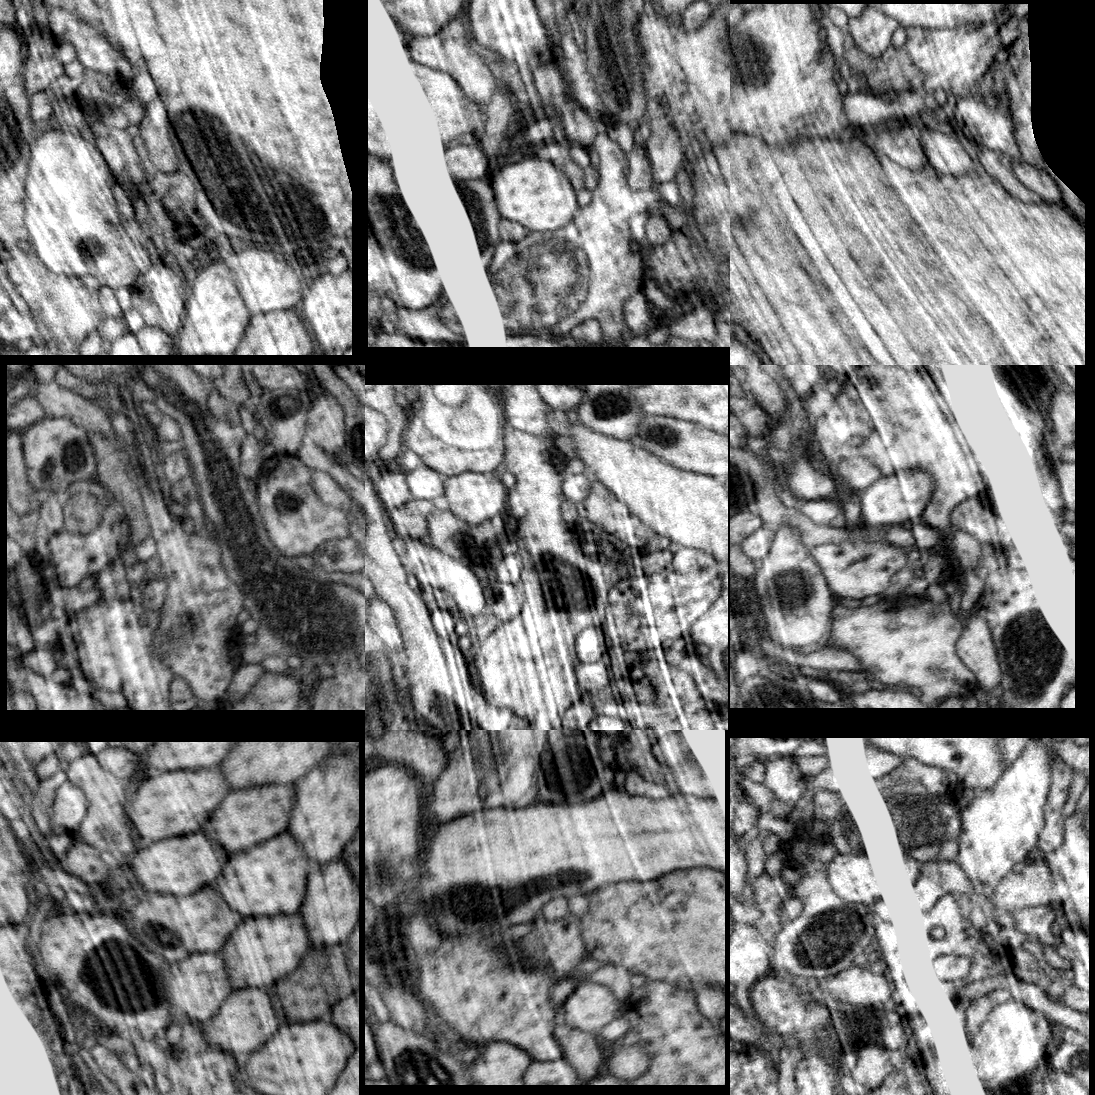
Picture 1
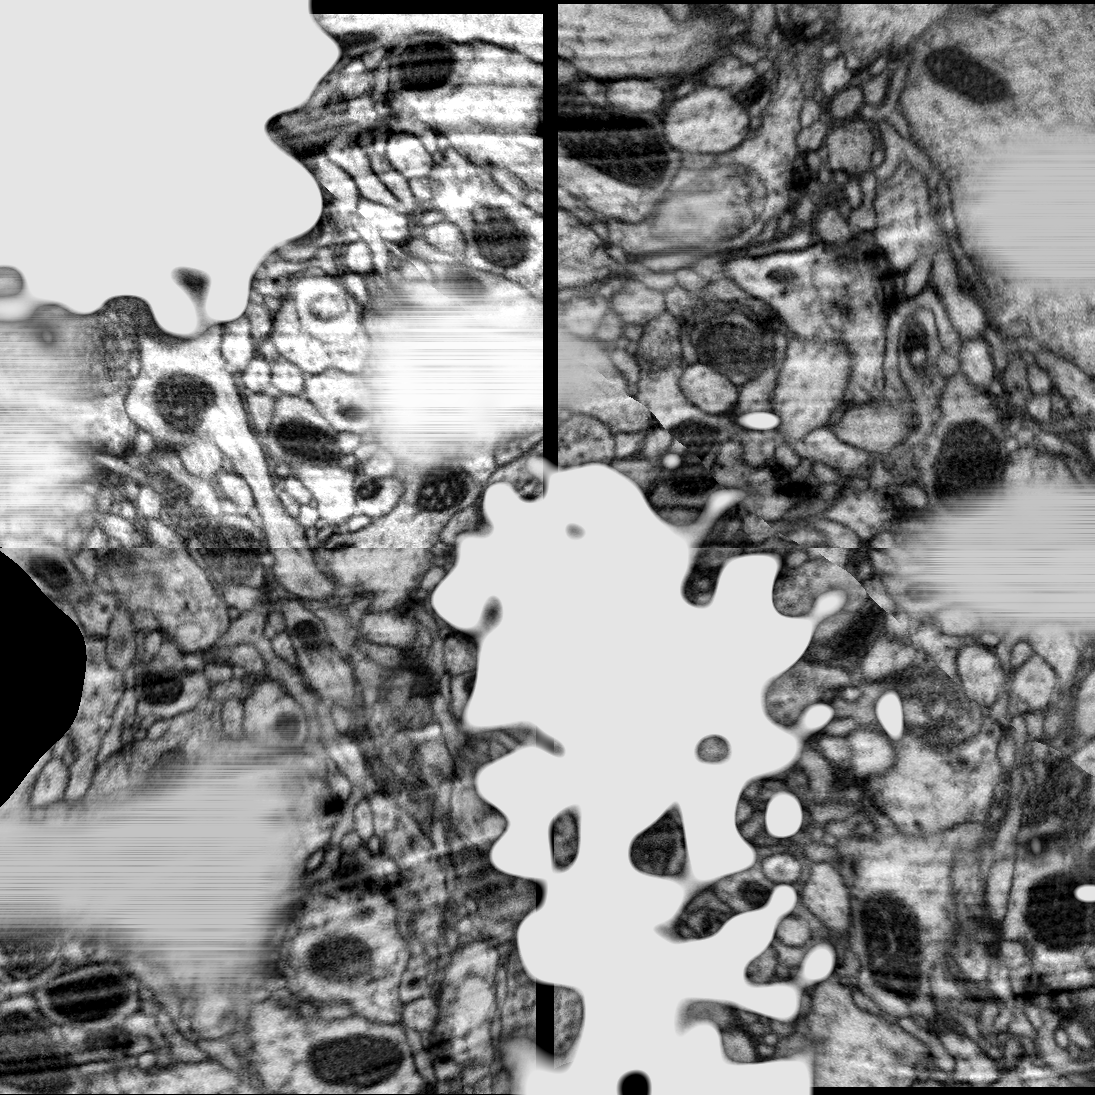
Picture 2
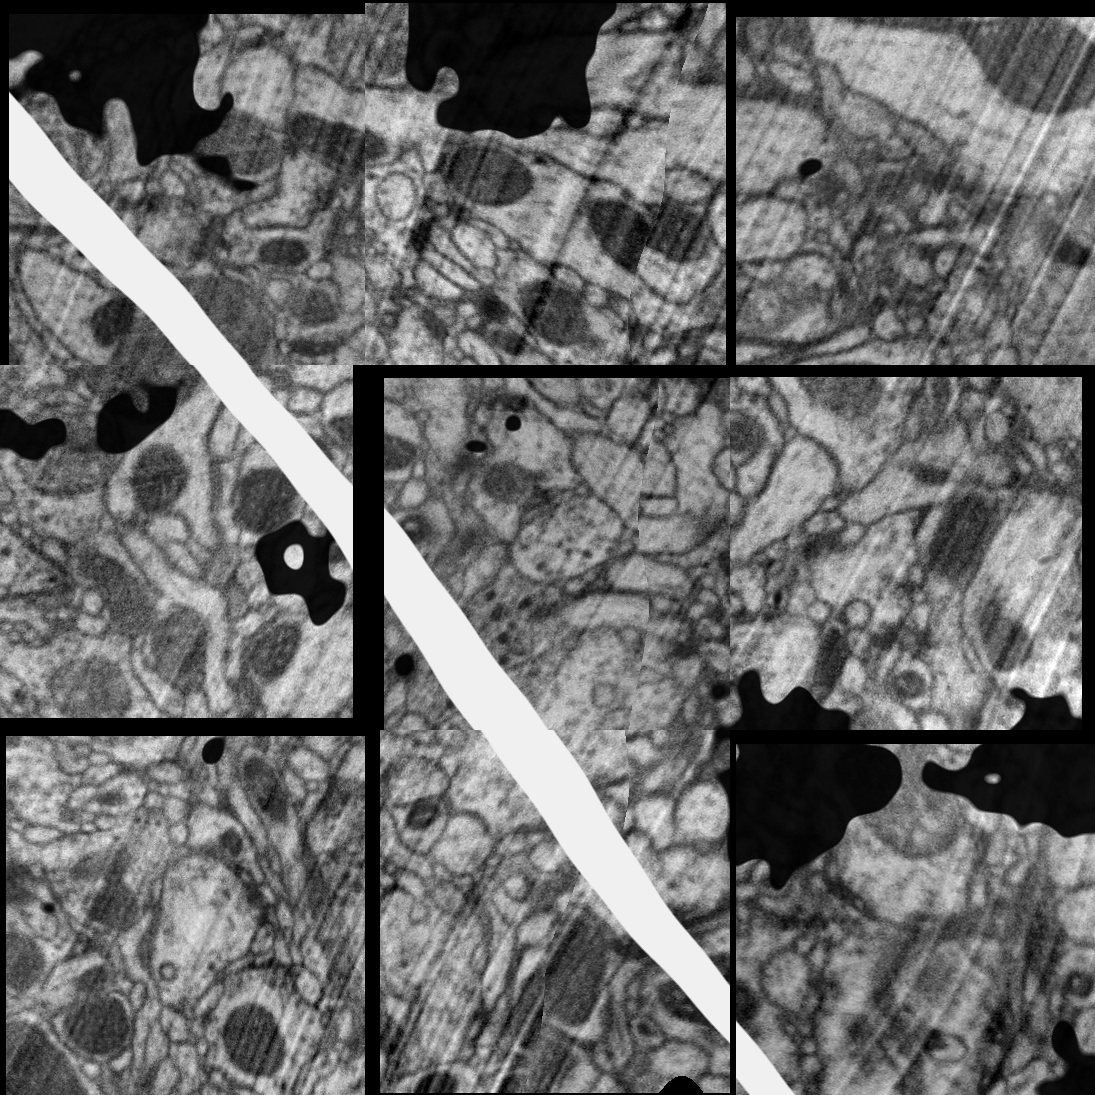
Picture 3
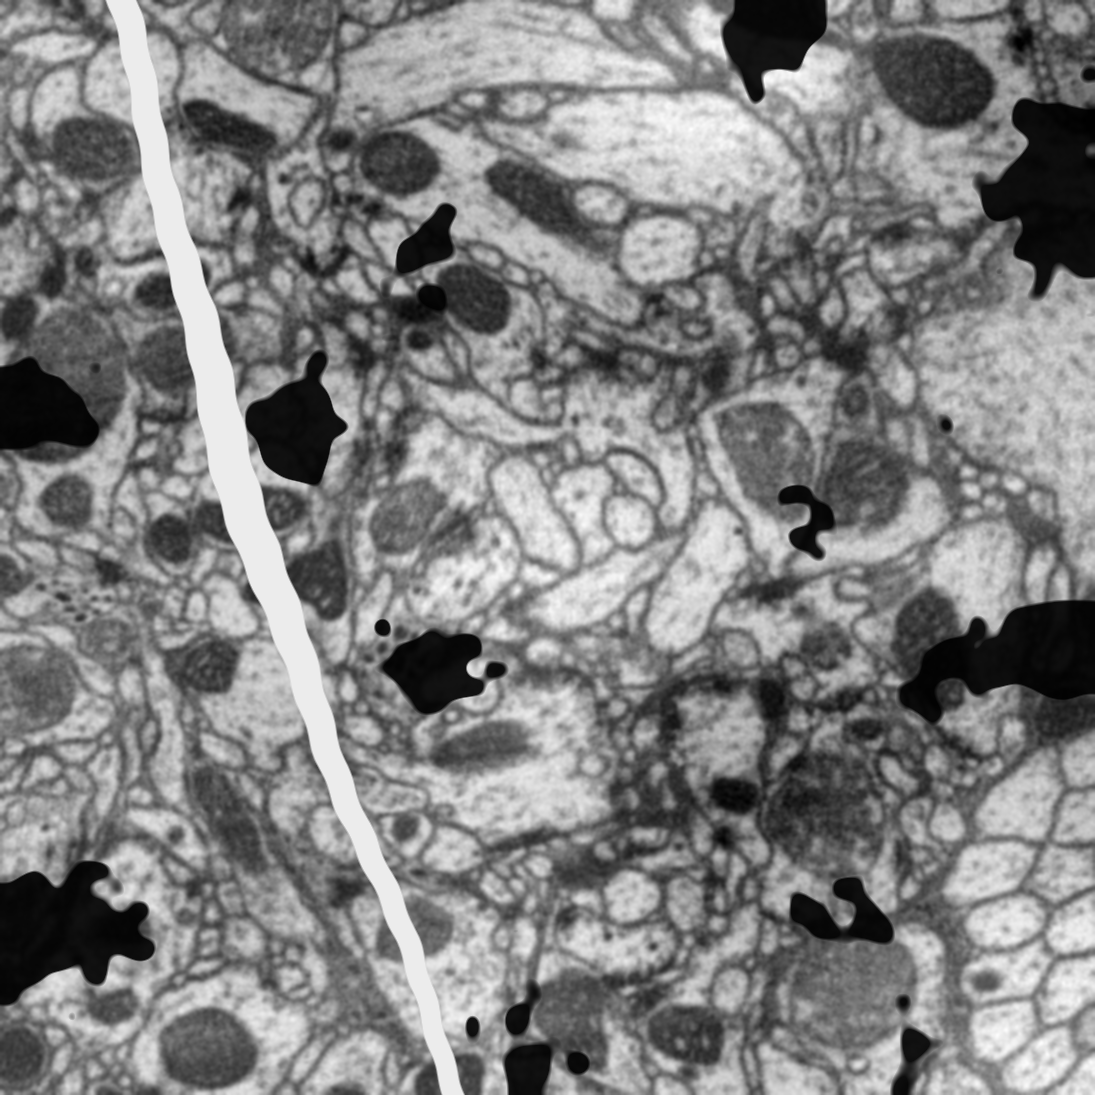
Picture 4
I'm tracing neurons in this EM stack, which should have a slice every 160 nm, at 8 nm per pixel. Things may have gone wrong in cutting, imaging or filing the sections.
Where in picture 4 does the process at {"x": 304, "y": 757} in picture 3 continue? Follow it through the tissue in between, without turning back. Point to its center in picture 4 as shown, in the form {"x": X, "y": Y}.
{"x": 226, "y": 753}

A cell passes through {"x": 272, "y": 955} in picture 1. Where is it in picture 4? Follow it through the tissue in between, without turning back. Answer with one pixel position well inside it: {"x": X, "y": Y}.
{"x": 1074, "y": 982}

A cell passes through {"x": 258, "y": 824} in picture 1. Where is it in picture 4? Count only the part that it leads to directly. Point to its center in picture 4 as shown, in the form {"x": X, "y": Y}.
{"x": 1065, "y": 871}

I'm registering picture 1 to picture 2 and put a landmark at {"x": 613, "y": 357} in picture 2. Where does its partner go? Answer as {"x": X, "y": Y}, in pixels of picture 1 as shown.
{"x": 750, "y": 844}

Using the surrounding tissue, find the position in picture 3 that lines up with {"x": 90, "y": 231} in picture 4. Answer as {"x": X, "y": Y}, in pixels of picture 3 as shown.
{"x": 224, "y": 205}

